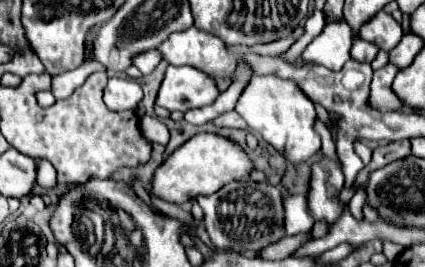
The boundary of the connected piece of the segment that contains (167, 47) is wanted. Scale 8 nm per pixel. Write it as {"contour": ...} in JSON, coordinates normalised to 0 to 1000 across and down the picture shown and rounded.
{"contour":[[[464,101],[407,124],[384,169],[374,169],[374,191],[402,243],[449,243],[506,296],[544,288],[558,228],[558,206],[539,199],[515,139]]]}

